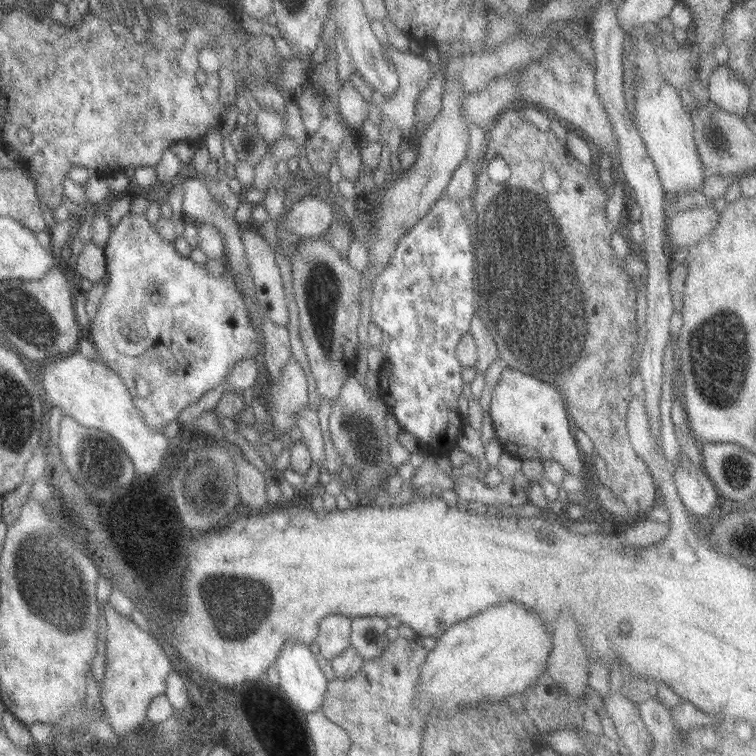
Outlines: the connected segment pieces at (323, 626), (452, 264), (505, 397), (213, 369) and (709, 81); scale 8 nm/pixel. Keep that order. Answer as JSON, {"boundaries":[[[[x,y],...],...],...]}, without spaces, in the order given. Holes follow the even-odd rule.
{"boundaries":[[[[328,614],[318,622],[315,644],[319,654],[330,662],[330,660],[341,654],[350,646],[350,618],[340,614]]],[[[439,197],[428,210],[428,213],[420,218],[402,237],[398,240],[395,250],[387,267],[375,276],[371,286],[371,305],[370,305],[370,321],[381,330],[383,336],[389,340],[387,344],[387,351],[384,354],[384,359],[381,363],[381,370],[379,370],[379,384],[378,384],[378,399],[386,405],[386,410],[395,422],[399,424],[400,430],[411,434],[418,440],[418,445],[423,452],[428,453],[430,450],[435,452],[449,452],[451,448],[455,448],[455,438],[459,434],[459,423],[462,421],[460,413],[458,412],[457,398],[459,397],[459,388],[461,388],[461,372],[460,364],[456,361],[454,353],[455,345],[459,339],[468,333],[469,323],[473,316],[473,234],[472,224],[462,217],[464,216],[460,204],[453,199]]],[[[517,370],[500,372],[493,391],[490,392],[488,414],[494,436],[504,452],[519,460],[553,460],[561,464],[565,472],[581,478],[586,459],[575,438],[569,432],[564,402],[555,386],[543,384],[531,376],[519,374]]],[[[129,212],[127,215],[121,217],[119,223],[110,231],[103,250],[106,267],[103,297],[101,297],[101,301],[99,301],[95,316],[90,320],[88,329],[84,331],[84,337],[86,337],[88,342],[91,342],[91,346],[93,346],[93,360],[97,363],[104,364],[109,370],[112,370],[121,378],[123,384],[129,391],[132,405],[135,406],[135,410],[139,412],[141,419],[145,421],[145,424],[151,430],[159,431],[169,422],[175,421],[179,413],[185,407],[199,402],[205,393],[209,392],[212,388],[214,389],[220,386],[219,384],[224,382],[227,373],[229,373],[240,360],[244,358],[257,358],[257,354],[261,351],[259,335],[256,334],[250,324],[248,306],[245,304],[237,288],[235,288],[233,278],[227,273],[224,273],[221,278],[214,278],[208,274],[204,268],[204,264],[193,263],[189,258],[179,256],[178,252],[173,248],[173,242],[163,241],[161,236],[157,234],[156,225],[149,225],[143,214],[137,215],[136,213]],[[136,378],[141,378],[141,380],[147,384],[147,388],[149,388],[149,392],[147,392],[145,398],[139,398],[136,395],[134,387],[134,380]]],[[[725,64],[717,65],[704,78],[707,98],[719,110],[740,117],[748,112],[749,89]]]]}

